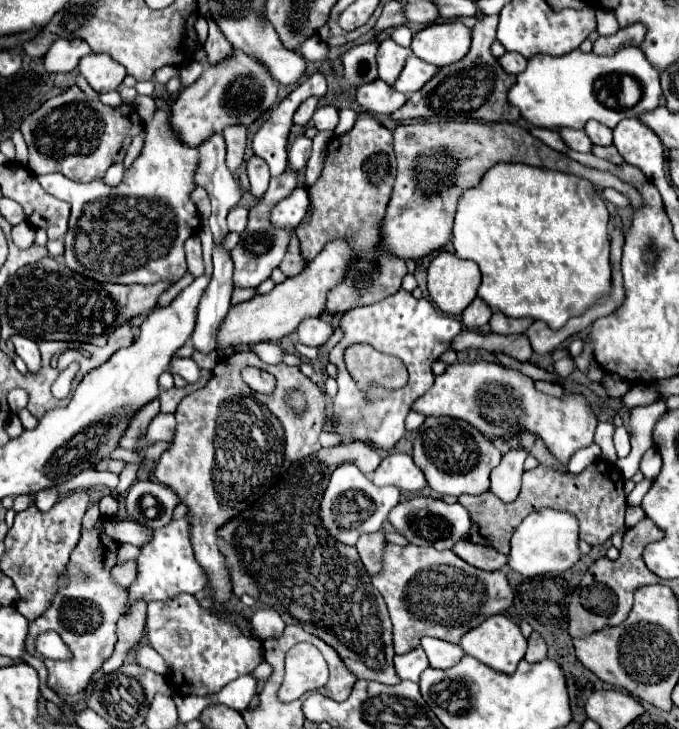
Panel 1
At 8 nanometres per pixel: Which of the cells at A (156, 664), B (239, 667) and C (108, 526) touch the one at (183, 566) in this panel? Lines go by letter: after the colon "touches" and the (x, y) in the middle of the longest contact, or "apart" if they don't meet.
A: apart
B: touches (172, 599)
C: touches (148, 538)

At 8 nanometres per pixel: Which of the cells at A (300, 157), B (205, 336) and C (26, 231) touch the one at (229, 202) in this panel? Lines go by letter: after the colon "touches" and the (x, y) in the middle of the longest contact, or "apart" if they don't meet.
A: apart
B: touches (220, 239)
C: apart

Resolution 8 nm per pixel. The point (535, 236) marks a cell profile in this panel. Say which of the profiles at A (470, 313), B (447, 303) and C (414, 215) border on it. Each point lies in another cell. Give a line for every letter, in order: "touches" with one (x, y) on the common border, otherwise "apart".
A: touches (485, 303)
B: touches (477, 265)
C: touches (515, 162)

